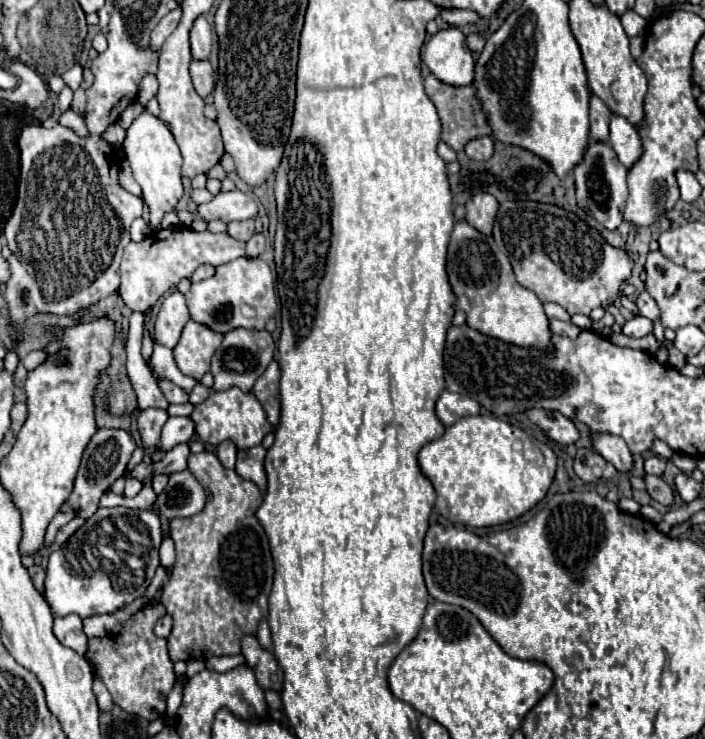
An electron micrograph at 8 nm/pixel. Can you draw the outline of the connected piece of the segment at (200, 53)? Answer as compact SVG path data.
M200 16L190 32L190 44L192 44L192 58L194 60L208 60L210 58L210 46L212 46L212 30L204 16Z

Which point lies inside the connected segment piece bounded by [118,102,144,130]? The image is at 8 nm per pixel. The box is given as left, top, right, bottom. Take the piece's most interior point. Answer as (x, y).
(131, 112)

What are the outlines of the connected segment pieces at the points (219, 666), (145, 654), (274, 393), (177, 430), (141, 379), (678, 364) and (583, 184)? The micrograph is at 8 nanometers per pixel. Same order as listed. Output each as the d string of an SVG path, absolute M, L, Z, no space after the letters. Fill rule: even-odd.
M222 656L222 658L208 658L206 660L206 668L212 670L212 672L226 672L226 670L232 670L236 666L240 666L244 660L242 656Z
M158 568L148 592L134 600L130 608L118 612L118 616L92 616L84 620L84 632L88 636L86 660L94 666L96 674L108 686L114 704L130 714L138 714L146 720L156 720L166 712L166 698L176 684L176 676L166 652L164 638L152 638L152 626L156 624L158 608L162 604L150 604L158 586L168 580L166 570ZM150 634L150 638L148 638Z
M274 360L266 372L256 380L252 392L258 398L258 402L262 404L266 418L272 426L278 424L280 420L280 392L278 392L278 382L280 382L280 368L278 362Z
M168 418L168 422L162 428L158 450L168 452L180 442L190 442L192 436L194 436L194 424L190 418Z
M132 312L130 316L130 332L128 332L128 344L126 344L126 352L128 352L128 378L136 390L138 396L138 408L146 410L146 408L168 408L168 400L164 398L162 390L158 388L158 380L152 376L152 372L148 370L142 354L140 354L140 346L142 346L142 326L144 326L144 314L142 312Z
M664 342L666 346L668 346L668 350L670 350L670 364L674 366L674 368L678 368L678 370L682 370L682 366L686 364L686 356L682 356L682 352L678 352L678 348L674 348L674 344L672 342Z
M602 142L590 144L586 150L586 160L582 160L578 168L574 168L578 206L590 212L590 216L608 230L616 230L622 224L622 212L628 200L626 174L628 170L620 164L616 152L610 148L610 144L602 144Z

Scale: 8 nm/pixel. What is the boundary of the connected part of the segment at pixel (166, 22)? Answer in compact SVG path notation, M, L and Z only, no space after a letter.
M176 8L176 10L168 12L168 14L158 22L158 26L156 26L156 28L152 30L152 34L150 34L150 50L152 50L152 52L158 52L160 46L162 46L162 42L174 32L174 28L178 26L180 16L182 16L182 10Z

